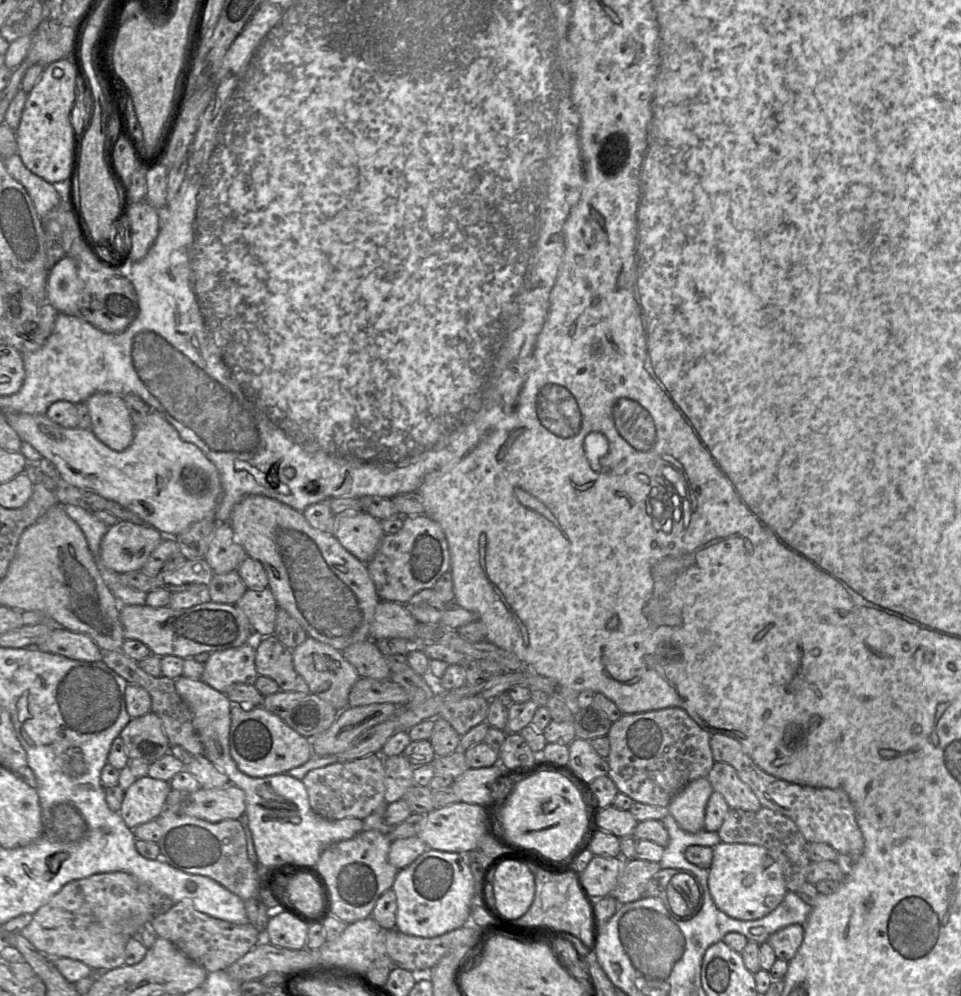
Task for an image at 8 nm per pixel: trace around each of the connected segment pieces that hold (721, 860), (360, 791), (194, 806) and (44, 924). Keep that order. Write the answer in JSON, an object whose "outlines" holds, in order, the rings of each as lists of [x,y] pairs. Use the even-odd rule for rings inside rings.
{"outlines":[[[[719,842],[713,847],[708,886],[717,908],[738,920],[756,920],[771,913],[788,892],[776,856],[756,844]]],[[[381,751],[347,762],[310,770],[302,779],[312,810],[326,819],[365,819],[384,803],[384,766]]],[[[231,783],[220,788],[199,788],[196,791],[171,789],[165,809],[209,822],[239,819],[246,811],[246,795]]],[[[122,871],[94,874],[74,880],[65,884],[33,915],[30,924],[21,931],[21,936],[37,951],[50,958],[63,957],[78,960],[93,971],[111,970],[125,965],[125,949],[130,938],[121,932],[121,920],[128,915],[140,915],[145,917],[145,925],[149,925],[156,894],[158,893],[150,885]]]]}

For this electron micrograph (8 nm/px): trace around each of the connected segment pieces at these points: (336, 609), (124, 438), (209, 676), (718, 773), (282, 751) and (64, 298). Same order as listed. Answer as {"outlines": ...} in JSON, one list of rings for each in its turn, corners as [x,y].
{"outlines":[[[[257,494],[247,495],[237,503],[228,523],[232,527],[238,542],[245,549],[247,556],[262,563],[268,577],[267,587],[273,593],[278,607],[284,609],[290,616],[295,618],[305,629],[309,637],[328,644],[340,652],[354,643],[369,639],[370,625],[374,617],[375,609],[381,599],[376,592],[375,584],[370,577],[367,565],[348,552],[333,534],[313,528],[304,517],[303,512],[295,510],[276,499]]],[[[95,393],[85,403],[91,416],[91,431],[114,451],[125,450],[133,441],[135,425],[123,396]]],[[[247,642],[239,647],[210,653],[204,662],[201,681],[225,693],[234,683],[254,685],[258,673],[255,667],[256,643]]],[[[714,762],[707,776],[714,791],[719,792],[731,809],[756,812],[762,805],[750,787],[738,776],[737,771],[726,762]]],[[[232,704],[229,750],[241,772],[250,777],[284,774],[306,763],[313,755],[311,740],[290,728],[280,717],[264,707]]],[[[65,256],[49,271],[47,301],[59,312],[80,317],[80,301],[85,284],[73,258]]]]}

